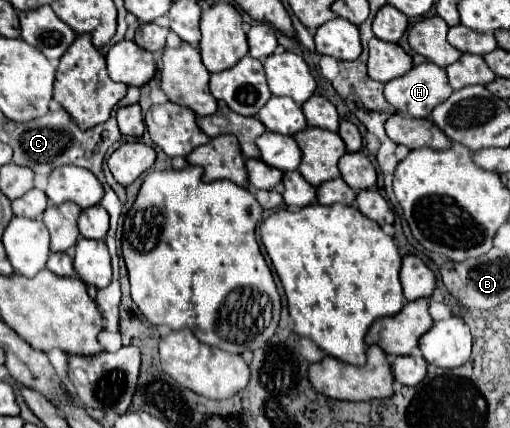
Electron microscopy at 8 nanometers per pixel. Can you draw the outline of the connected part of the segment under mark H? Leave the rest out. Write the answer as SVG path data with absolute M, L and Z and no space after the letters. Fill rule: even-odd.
M422 62L384 86L384 98L398 112L412 118L430 118L430 112L452 92L444 68L434 62Z

